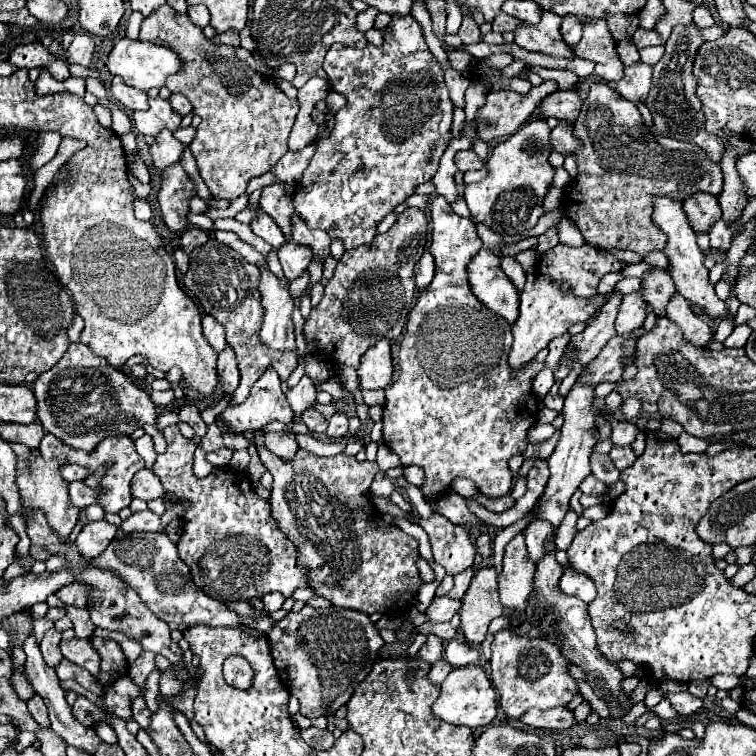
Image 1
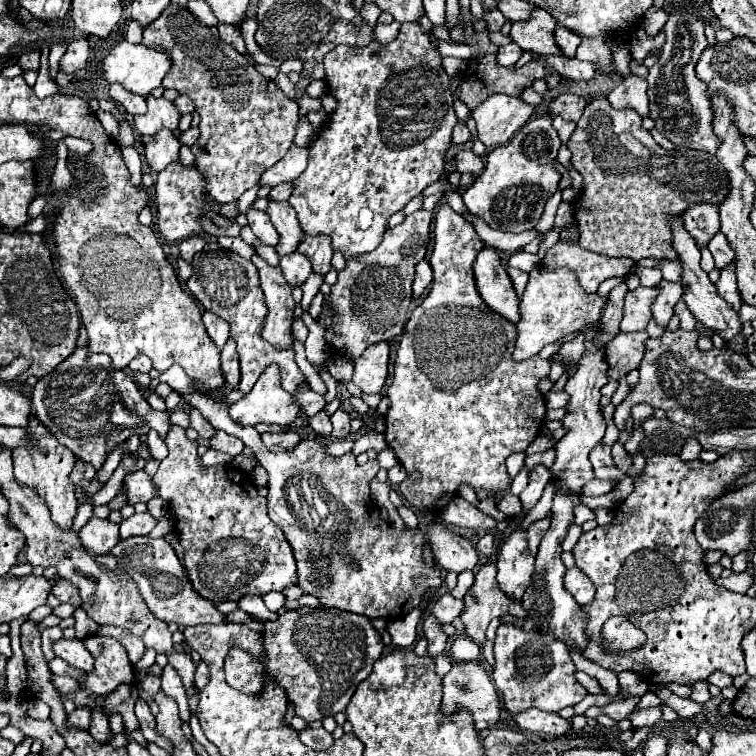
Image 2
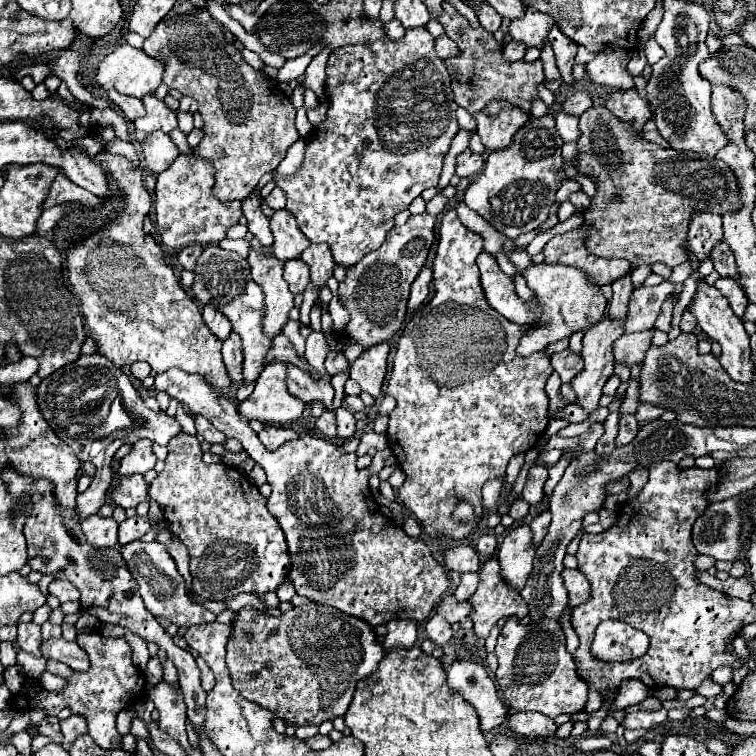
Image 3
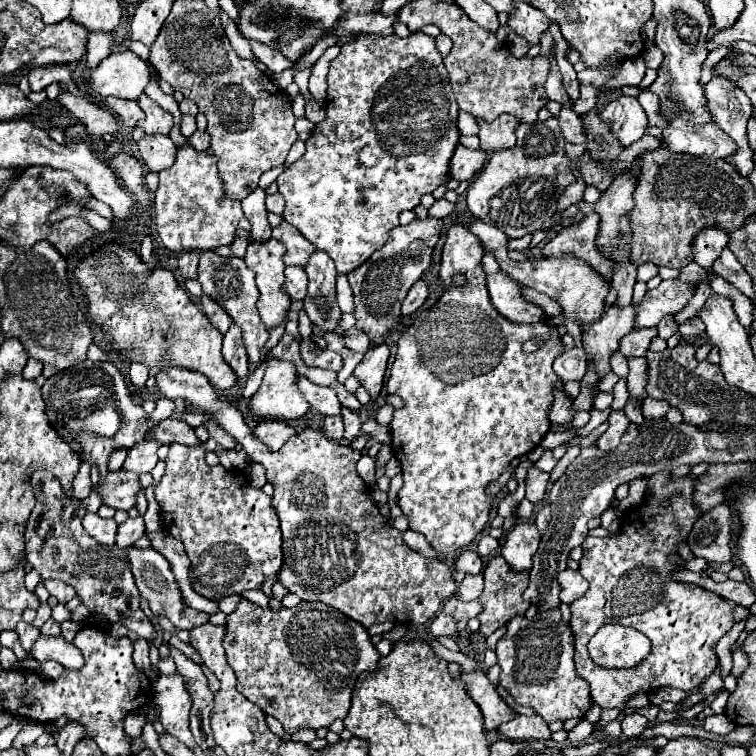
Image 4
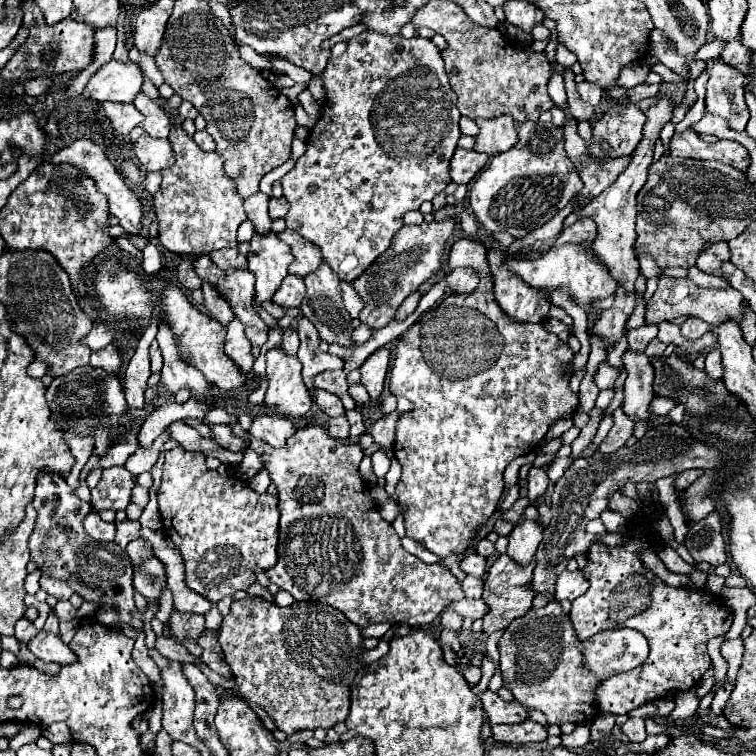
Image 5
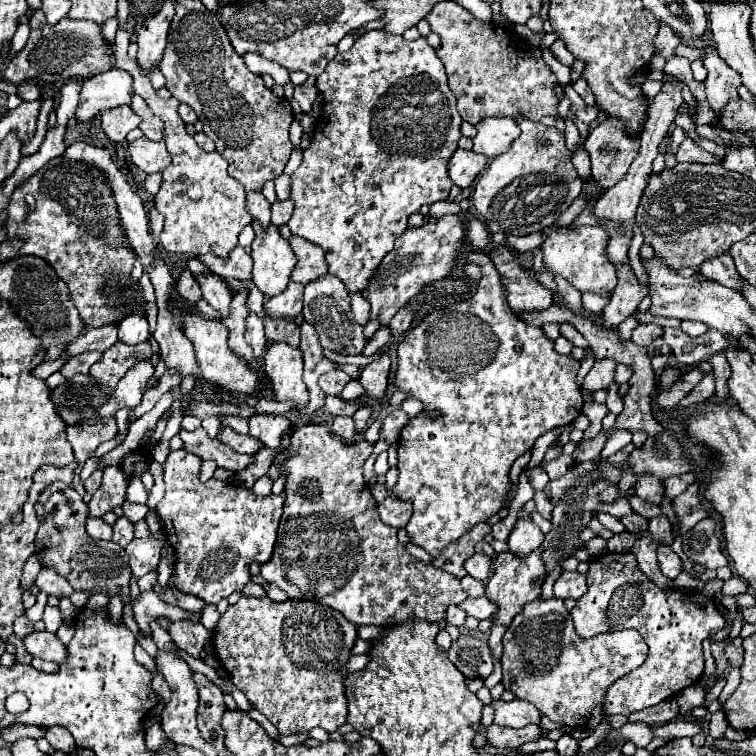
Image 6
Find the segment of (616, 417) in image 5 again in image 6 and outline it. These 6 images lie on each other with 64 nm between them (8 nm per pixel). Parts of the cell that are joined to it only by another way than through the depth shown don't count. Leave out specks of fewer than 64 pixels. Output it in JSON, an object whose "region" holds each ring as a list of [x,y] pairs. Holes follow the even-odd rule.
{"region":[[[612,382],[612,386],[608,386],[608,410],[616,415],[623,410],[623,400],[622,396],[618,394],[618,388],[620,388],[618,382]],[[616,430],[610,436],[610,440],[606,442],[606,446],[604,446],[604,450],[602,450],[602,456],[604,456],[604,458],[608,458],[608,456],[616,454],[618,450],[622,450],[624,446],[630,444],[630,440],[632,440],[632,433],[630,431]]]}

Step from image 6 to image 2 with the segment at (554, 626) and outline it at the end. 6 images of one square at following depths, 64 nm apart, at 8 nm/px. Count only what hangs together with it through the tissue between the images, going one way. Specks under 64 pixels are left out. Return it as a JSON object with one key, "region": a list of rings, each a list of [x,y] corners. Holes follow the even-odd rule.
{"region":[[[610,618],[604,622],[602,630],[602,646],[610,652],[624,654],[636,648],[642,648],[646,642],[646,634],[632,626],[626,618]],[[512,622],[500,624],[494,642],[496,668],[494,684],[502,694],[504,708],[510,714],[524,712],[528,708],[538,708],[544,712],[560,712],[566,706],[576,706],[588,692],[574,678],[576,666],[568,654],[568,648],[562,640],[554,638],[550,630],[522,630]]]}

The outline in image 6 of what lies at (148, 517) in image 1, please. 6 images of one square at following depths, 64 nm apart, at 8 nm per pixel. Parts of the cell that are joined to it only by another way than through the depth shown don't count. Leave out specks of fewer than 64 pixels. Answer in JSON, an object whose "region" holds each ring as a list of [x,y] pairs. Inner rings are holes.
{"region":[[[126,516],[118,518],[118,522],[114,524],[112,540],[124,548],[128,542],[132,542],[132,538],[134,538],[134,524]]]}

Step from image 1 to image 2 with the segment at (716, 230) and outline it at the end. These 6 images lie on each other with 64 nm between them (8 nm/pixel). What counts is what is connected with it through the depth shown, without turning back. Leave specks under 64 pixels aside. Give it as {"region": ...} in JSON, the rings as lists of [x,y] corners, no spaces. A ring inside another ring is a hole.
{"region":[[[718,232],[718,234],[710,240],[708,250],[712,252],[718,270],[726,268],[726,266],[732,264],[732,260],[734,260],[734,252],[730,250],[730,244],[728,244],[728,240],[726,240],[726,236],[724,236],[722,232]]]}

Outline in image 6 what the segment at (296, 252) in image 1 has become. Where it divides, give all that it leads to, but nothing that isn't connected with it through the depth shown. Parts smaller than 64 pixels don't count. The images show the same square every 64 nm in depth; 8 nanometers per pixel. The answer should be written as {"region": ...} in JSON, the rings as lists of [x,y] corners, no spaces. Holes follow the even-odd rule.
{"region":[[[290,282],[288,288],[278,294],[272,296],[266,304],[264,304],[264,312],[268,318],[278,320],[278,318],[296,318],[302,312],[302,284]]]}

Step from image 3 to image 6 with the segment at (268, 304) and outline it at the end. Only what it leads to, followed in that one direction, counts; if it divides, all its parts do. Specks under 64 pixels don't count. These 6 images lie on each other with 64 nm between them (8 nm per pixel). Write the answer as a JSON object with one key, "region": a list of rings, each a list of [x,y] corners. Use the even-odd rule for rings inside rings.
{"region":[[[252,222],[252,228],[256,232],[252,242],[252,280],[262,294],[280,294],[290,282],[296,256],[276,226],[270,224],[268,228],[262,228]]]}

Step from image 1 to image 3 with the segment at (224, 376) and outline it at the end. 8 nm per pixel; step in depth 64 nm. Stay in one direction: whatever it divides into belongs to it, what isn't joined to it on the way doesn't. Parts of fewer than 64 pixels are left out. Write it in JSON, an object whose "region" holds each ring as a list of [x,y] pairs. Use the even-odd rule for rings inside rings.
{"region":[[[230,332],[230,336],[224,340],[222,358],[232,382],[242,382],[242,340],[238,334]]]}

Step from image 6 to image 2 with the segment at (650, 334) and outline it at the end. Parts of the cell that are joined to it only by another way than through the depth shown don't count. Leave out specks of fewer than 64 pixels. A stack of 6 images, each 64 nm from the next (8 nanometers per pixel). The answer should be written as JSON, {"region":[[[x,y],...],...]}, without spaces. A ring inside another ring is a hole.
{"region":[[[646,330],[642,332],[630,332],[630,334],[618,334],[612,342],[606,346],[606,360],[610,364],[608,376],[618,380],[630,370],[640,366],[640,360],[646,350],[646,340],[648,334]]]}

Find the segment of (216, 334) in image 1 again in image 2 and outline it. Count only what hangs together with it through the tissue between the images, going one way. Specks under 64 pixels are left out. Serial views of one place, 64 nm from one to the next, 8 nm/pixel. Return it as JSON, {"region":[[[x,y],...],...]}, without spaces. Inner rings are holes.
{"region":[[[208,310],[204,312],[202,320],[204,320],[206,332],[208,332],[208,334],[210,334],[210,338],[214,340],[214,344],[216,344],[218,348],[222,348],[222,346],[226,344],[226,340],[230,338],[230,324],[228,324],[226,320],[218,318],[216,314],[210,314]]]}

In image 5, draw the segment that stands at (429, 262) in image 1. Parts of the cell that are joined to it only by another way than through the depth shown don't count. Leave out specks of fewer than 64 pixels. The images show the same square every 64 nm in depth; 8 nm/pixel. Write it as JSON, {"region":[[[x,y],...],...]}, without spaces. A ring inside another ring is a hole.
{"region":[[[414,292],[414,294],[410,294],[404,302],[402,302],[402,306],[398,308],[398,314],[396,314],[396,322],[402,322],[406,316],[410,316],[414,310],[416,310],[416,306],[418,306],[418,302],[420,302],[420,292]]]}

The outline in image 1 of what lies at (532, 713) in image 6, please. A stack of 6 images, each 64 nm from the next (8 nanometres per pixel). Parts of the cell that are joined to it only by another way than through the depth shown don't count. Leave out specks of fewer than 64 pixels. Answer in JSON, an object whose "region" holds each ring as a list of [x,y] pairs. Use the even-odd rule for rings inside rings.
{"region":[[[462,666],[454,668],[446,680],[442,682],[442,692],[438,700],[434,702],[434,714],[450,724],[462,724],[468,728],[480,728],[488,726],[498,712],[498,696],[494,686],[490,684],[484,668],[480,666]]]}

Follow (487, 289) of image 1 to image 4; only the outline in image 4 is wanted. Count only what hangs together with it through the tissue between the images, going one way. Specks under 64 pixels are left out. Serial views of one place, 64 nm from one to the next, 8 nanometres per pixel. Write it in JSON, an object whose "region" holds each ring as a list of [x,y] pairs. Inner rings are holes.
{"region":[[[484,254],[482,266],[488,280],[488,292],[494,308],[512,322],[544,322],[546,312],[522,296],[522,288],[506,272],[500,270],[494,254]]]}

